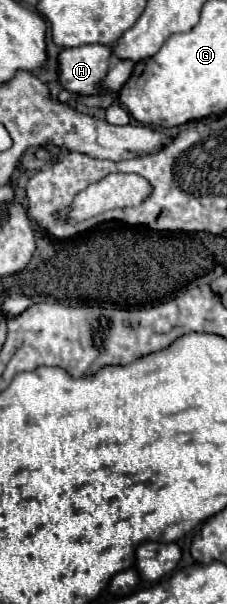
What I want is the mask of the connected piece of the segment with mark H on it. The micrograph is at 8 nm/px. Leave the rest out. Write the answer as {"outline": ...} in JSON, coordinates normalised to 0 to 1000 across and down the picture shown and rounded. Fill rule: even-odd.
{"outline":[[[383,73],[295,79],[260,89],[260,132],[304,152],[410,159],[454,152],[454,129],[471,126],[498,93],[498,76]]]}

